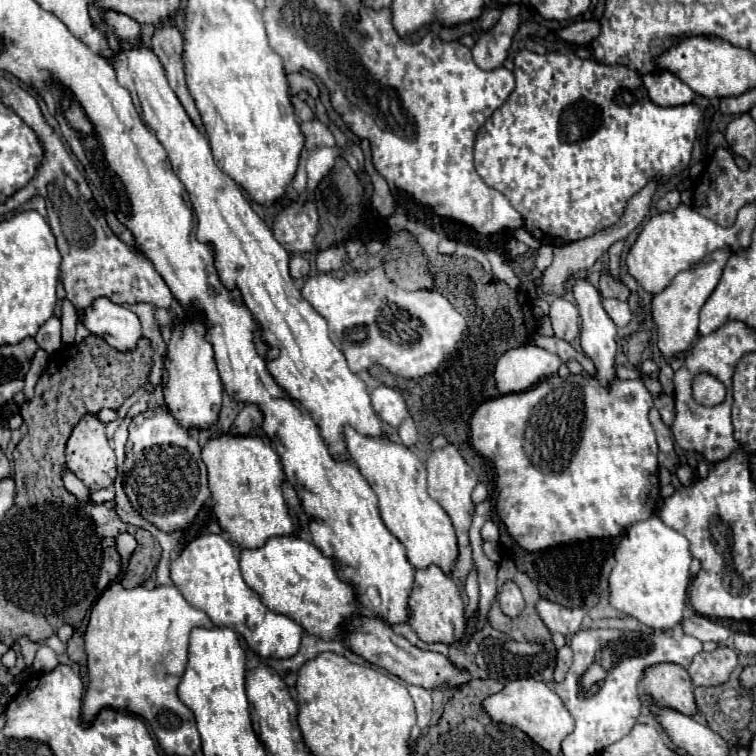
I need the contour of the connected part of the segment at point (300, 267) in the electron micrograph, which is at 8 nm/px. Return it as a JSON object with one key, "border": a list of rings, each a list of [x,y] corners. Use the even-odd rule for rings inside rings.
{"border":[[[294,255],[290,259],[290,275],[294,279],[300,279],[300,277],[306,277],[310,273],[310,261],[302,255]]]}

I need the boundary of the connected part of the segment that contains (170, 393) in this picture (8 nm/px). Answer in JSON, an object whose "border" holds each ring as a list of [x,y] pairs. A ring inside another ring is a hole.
{"border":[[[188,319],[186,323],[176,323],[172,339],[168,343],[168,355],[164,361],[164,371],[168,377],[162,377],[164,401],[172,417],[186,429],[210,429],[218,421],[222,407],[222,381],[214,361],[212,345],[204,339],[204,323],[200,319]]]}

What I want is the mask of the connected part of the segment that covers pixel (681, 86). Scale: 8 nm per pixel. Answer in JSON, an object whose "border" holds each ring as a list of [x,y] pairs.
{"border":[[[654,71],[642,75],[642,81],[648,89],[650,99],[662,107],[686,105],[696,97],[696,93],[670,71]]]}

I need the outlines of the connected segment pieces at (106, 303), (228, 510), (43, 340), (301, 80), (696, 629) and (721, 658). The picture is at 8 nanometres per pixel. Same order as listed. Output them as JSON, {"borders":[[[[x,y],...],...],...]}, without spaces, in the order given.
{"borders":[[[[98,297],[90,307],[86,307],[80,313],[80,321],[90,333],[102,337],[118,351],[134,349],[142,337],[138,317],[130,309],[116,305],[106,297]]],[[[220,435],[218,439],[210,439],[208,445],[202,449],[202,461],[208,467],[208,489],[214,499],[214,515],[218,519],[218,525],[238,545],[238,549],[258,549],[270,537],[300,533],[298,521],[290,515],[290,509],[282,495],[282,483],[286,475],[276,451],[266,441],[262,441],[260,437],[232,439],[232,435]]],[[[52,315],[52,317],[40,327],[40,331],[38,331],[38,335],[36,335],[34,339],[36,339],[38,347],[44,349],[46,353],[60,349],[60,317]]],[[[290,73],[288,75],[288,83],[290,83],[290,93],[292,95],[296,95],[298,91],[308,91],[314,99],[316,97],[320,97],[320,89],[318,89],[318,85],[314,83],[314,79],[312,77],[308,77],[308,75],[304,75],[304,73]]],[[[694,613],[692,617],[686,617],[682,623],[682,629],[686,635],[692,635],[702,643],[706,643],[706,641],[722,643],[730,637],[730,631],[726,627],[722,627],[720,623],[708,619],[708,617],[702,617],[698,613]]],[[[718,647],[712,653],[702,651],[692,659],[688,673],[694,685],[722,685],[728,681],[732,669],[736,667],[736,661],[738,655],[730,647]]]]}

